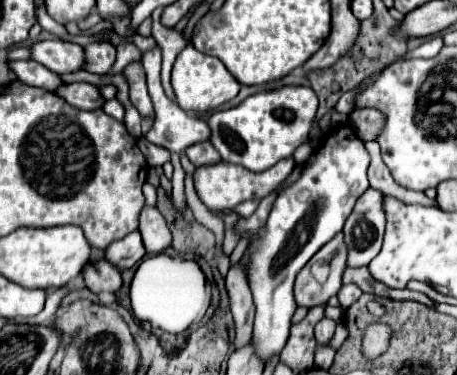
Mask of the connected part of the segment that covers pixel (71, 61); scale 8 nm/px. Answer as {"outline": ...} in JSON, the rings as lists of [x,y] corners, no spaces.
{"outline":[[[61,39],[35,41],[31,47],[31,59],[45,65],[53,73],[73,73],[85,63],[83,47]]]}

